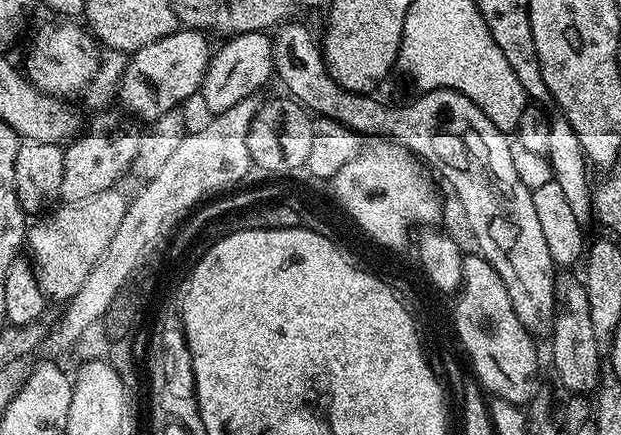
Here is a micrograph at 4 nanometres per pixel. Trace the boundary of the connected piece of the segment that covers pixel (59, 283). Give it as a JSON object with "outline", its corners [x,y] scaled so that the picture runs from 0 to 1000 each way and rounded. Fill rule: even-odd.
{"outline":[[[184,434],[166,448],[93,474],[68,492],[58,506],[61,513],[45,524],[43,586],[72,680],[81,690],[110,692],[127,674],[134,646],[140,646],[147,618],[172,572],[179,545],[185,545],[185,526],[192,526],[192,508],[198,508],[198,490],[205,490],[208,460],[206,446]]]}

